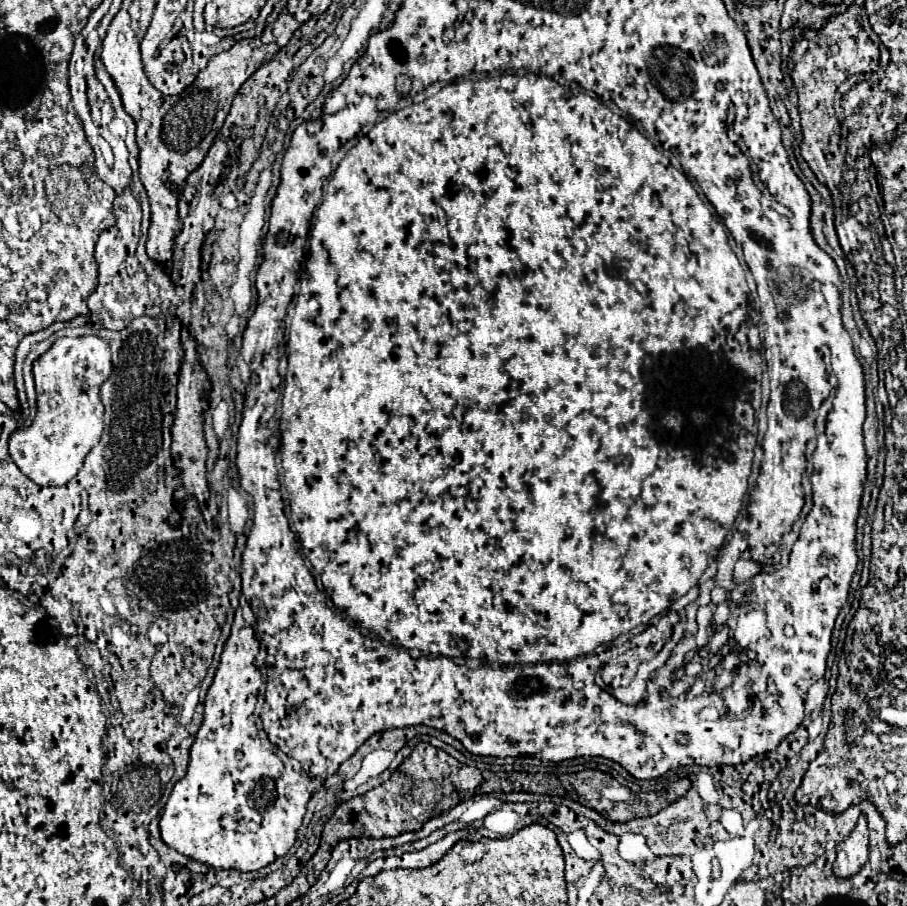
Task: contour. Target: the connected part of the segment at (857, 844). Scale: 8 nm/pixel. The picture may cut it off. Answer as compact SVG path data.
M865 814L859 816L855 830L845 838L843 850L837 854L837 860L833 864L835 876L849 878L859 872L859 868L867 862L869 854L869 832L867 832L867 818Z

